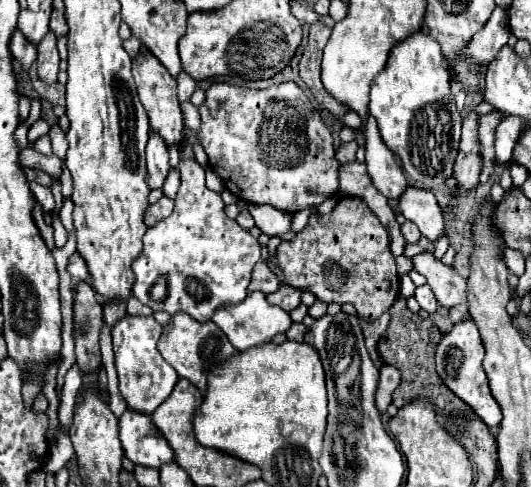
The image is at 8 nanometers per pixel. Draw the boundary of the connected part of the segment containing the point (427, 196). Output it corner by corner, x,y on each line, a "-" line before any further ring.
408,186
400,196
400,210
408,220
412,220
420,228
420,232
430,242
434,242
438,236
444,234
442,208
438,206
430,190

